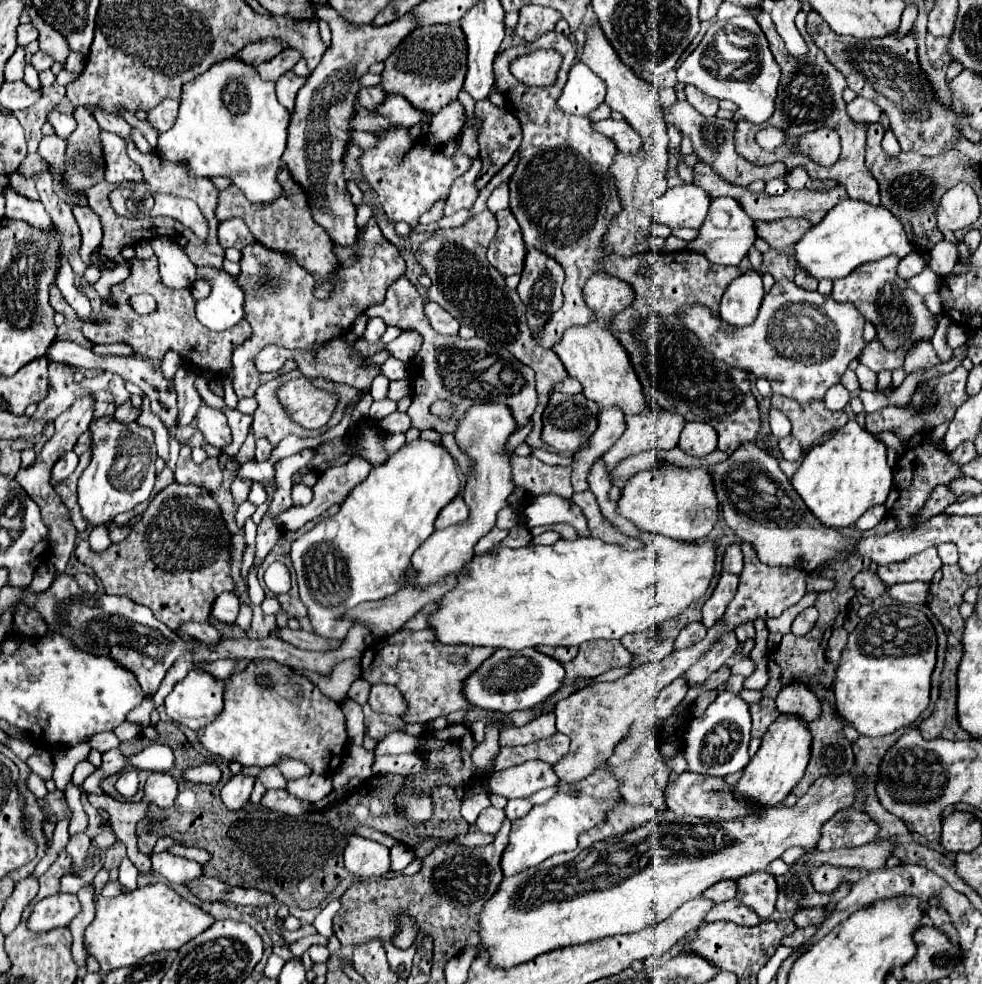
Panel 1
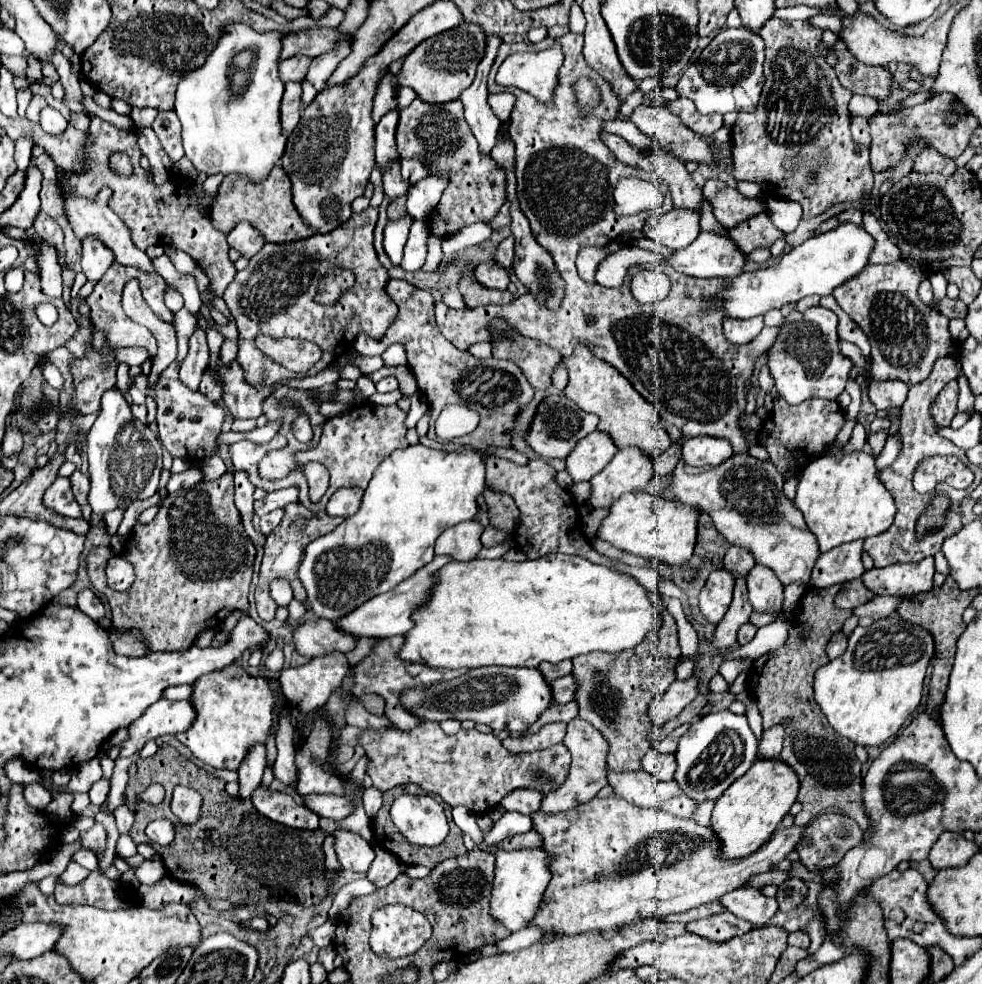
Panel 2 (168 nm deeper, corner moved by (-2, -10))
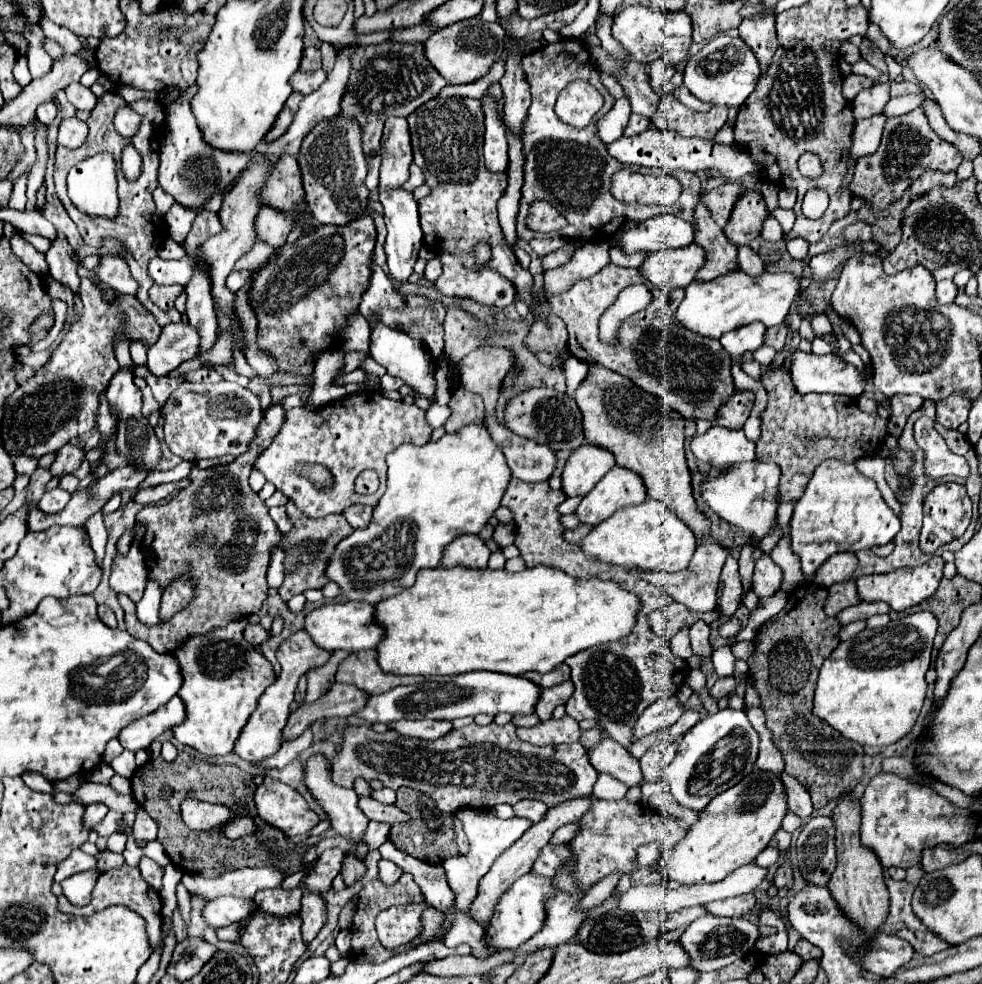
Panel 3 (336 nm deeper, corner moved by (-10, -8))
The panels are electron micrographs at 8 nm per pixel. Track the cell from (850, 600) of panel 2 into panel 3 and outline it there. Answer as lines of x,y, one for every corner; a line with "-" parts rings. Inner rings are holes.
854,580
848,582
838,582
828,588
828,598
824,602
824,612
826,616
836,616
840,610
858,604
858,594
854,588

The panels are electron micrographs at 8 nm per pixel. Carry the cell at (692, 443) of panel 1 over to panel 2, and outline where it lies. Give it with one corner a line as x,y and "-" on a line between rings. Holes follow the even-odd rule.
714,436
686,438
682,444
682,458
690,466
718,466
732,456
730,444

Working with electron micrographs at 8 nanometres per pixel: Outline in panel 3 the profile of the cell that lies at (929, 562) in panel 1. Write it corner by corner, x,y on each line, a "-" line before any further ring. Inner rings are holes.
932,556
926,564
918,566
918,568
900,568
898,572
888,572
888,574
874,574
874,576
860,576
856,580
856,588
858,588
858,596
864,602
886,602
892,610
902,612
908,610
916,604
920,604
922,600
930,598
940,580
942,580
942,568
944,568
944,560
940,556

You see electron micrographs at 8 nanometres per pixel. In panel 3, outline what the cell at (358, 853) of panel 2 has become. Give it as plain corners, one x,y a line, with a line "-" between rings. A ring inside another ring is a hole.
314,754
314,756
308,758
308,762
304,766
304,784
306,784
308,792
312,794
312,798
318,802
318,806
330,818
332,828
336,832
340,832
344,838
348,838
350,842
354,842
356,844
356,856
360,860
364,860
366,854
368,854
368,848
362,842
358,842
358,840
360,840
360,836
364,834
364,830
368,826
368,818
358,808
358,796
356,796
356,792
354,790
348,790
348,788
342,788
342,786
338,786
338,784
332,782
332,770
330,770
328,758
324,754

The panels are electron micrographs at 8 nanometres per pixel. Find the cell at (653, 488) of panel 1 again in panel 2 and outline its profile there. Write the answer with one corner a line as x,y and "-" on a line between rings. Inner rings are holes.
628,492
610,506
610,514
604,518
598,536
616,548
642,558
656,558
664,564
684,564
692,558
696,546
698,516
698,508
684,506
678,500
668,500
648,492

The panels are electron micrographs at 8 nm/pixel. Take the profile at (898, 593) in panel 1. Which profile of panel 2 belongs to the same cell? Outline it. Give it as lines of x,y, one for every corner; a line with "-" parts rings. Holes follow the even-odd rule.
876,596
874,600
858,606
854,610
854,616
870,616
874,620
880,620
880,618
886,618
892,612
896,612
896,608
900,604
902,604
902,598
898,598
898,596

